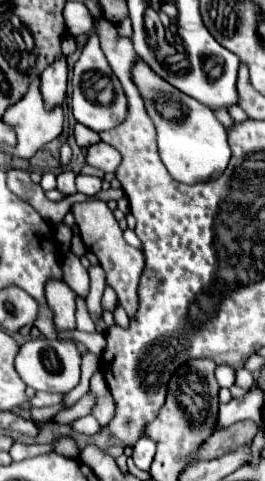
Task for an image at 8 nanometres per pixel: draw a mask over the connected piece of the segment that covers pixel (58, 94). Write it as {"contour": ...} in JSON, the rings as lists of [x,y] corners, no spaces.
{"contour":[[[58,56],[54,64],[50,64],[42,76],[42,96],[46,100],[46,106],[52,108],[54,104],[62,104],[66,96],[66,80],[68,80],[68,62],[66,56]]]}

